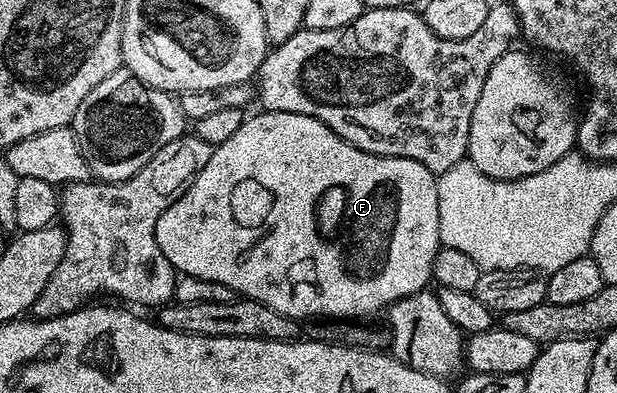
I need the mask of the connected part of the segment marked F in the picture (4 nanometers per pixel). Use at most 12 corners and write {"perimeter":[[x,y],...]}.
{"perimeter":[[264,110],[157,222],[297,320],[432,282],[437,175]]}

